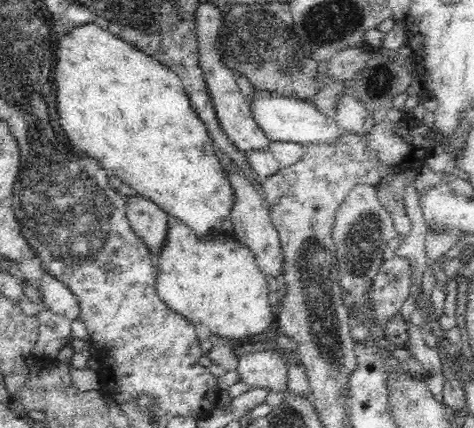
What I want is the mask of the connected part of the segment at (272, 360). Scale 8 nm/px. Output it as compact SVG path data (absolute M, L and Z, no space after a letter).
M273 349L250 352L239 356L237 371L240 381L250 389L263 388L269 392L288 394L287 364Z

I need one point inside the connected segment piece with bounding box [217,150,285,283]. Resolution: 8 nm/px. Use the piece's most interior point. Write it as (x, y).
(253, 227)

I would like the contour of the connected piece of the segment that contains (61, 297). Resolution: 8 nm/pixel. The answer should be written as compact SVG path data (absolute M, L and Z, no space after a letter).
M42 274L40 282L44 282L44 284L40 284L42 298L39 302L44 302L46 308L65 316L70 321L79 319L80 304L70 287L50 274Z

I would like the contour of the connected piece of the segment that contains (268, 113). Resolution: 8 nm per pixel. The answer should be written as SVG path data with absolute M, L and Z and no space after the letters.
M255 92L252 96L250 108L255 121L271 141L290 141L305 147L308 144L336 144L342 136L343 128L338 126L332 115L320 113L312 103L268 92Z

